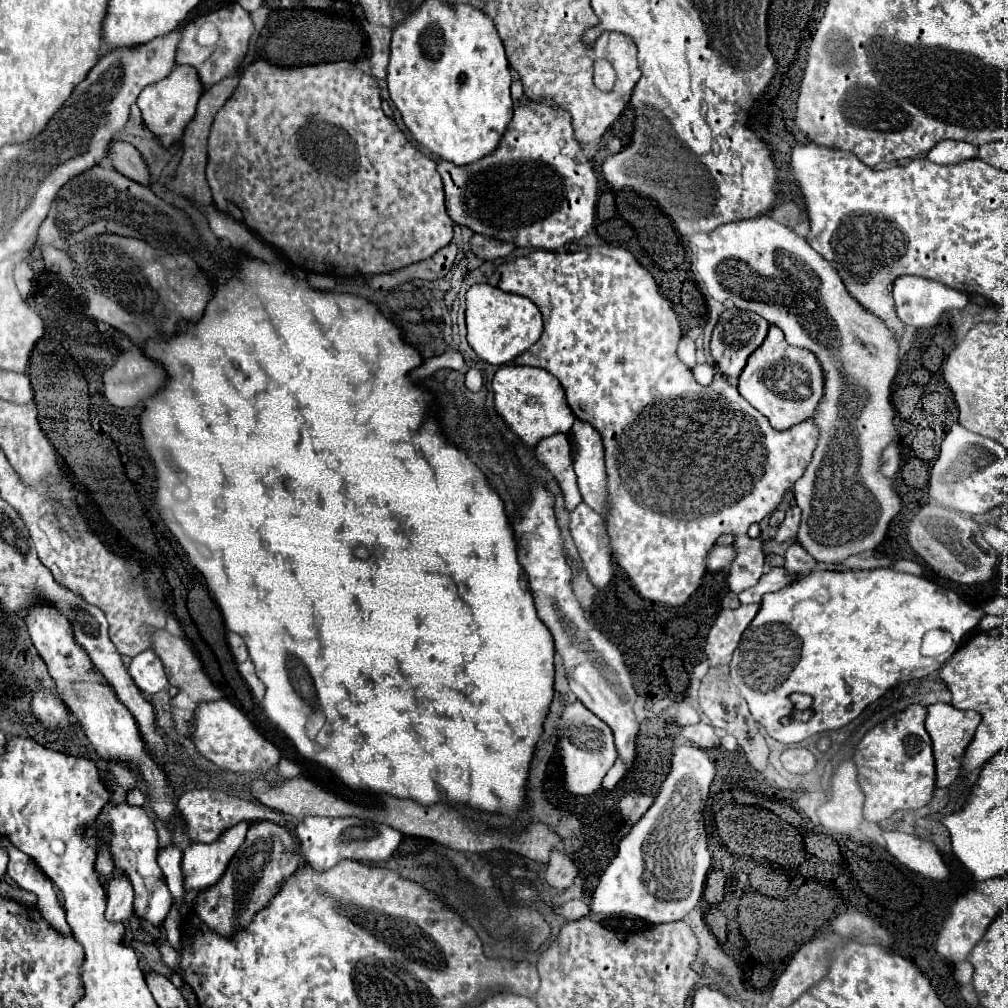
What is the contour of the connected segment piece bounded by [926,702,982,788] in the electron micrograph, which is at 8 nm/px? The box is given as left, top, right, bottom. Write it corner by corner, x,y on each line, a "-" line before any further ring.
932,704
928,706
928,718
926,718
926,730
932,738
932,750
934,750
934,760
936,760
936,786
946,788
950,786
958,774
960,774
960,762
964,756
966,746
970,744
976,726
980,724
980,714
972,710
958,710
952,704

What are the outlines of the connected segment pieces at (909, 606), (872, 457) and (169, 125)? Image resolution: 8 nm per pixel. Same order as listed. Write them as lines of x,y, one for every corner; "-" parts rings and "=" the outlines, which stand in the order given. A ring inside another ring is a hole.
890,568
812,572
798,582
762,598
758,614
744,630
742,640
734,650
730,676
746,700
754,720
762,724
774,740
782,744
796,744
808,736
846,726
888,688
896,686
898,682
922,678
942,666
958,648
962,638
978,626
982,616
982,608
966,604
956,592
926,580
924,576
902,574
-
932,628
948,630
954,638
954,646
942,656
926,658
920,654
920,642
922,636
-
792,692
804,692
814,698
812,718
808,722
780,722
780,718
790,716
792,712
792,704
788,700
=
760,216
722,224
710,232
710,240
712,246
702,248
696,254
696,270
702,276
708,294
722,304
760,314
784,332
786,342
812,350
824,366
826,386
816,410
820,440
804,476
794,484
796,506
802,510
796,540
808,554
824,564
840,564
854,554
874,550
884,540
892,518
900,512
900,498
892,480
878,472
882,450
898,436
892,424
894,408
890,404
890,384
896,376
900,358
890,330
848,294
830,262
826,262
802,236
774,218
=
176,66
170,72
170,76
166,76
164,80
160,80
156,84
150,84
142,90
142,94
138,98
138,106
142,110
142,118
144,118
146,126
160,138
160,142
164,146
170,146
172,142
180,140
184,126
194,118
200,96
202,96
202,84
198,80
196,70
192,70
192,66

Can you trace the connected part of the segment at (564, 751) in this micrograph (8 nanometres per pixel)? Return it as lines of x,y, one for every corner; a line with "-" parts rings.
582,702
570,704
562,712
562,728
558,730
558,746
564,766
564,784
570,794
594,794
602,788
602,778
612,768
614,760
618,758
612,730
606,722
594,716

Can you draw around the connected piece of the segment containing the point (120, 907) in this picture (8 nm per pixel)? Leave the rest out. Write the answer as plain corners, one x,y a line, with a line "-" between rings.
124,876
112,878
108,884
108,906
106,906
108,922
126,922
134,912
132,900
134,900
132,884

